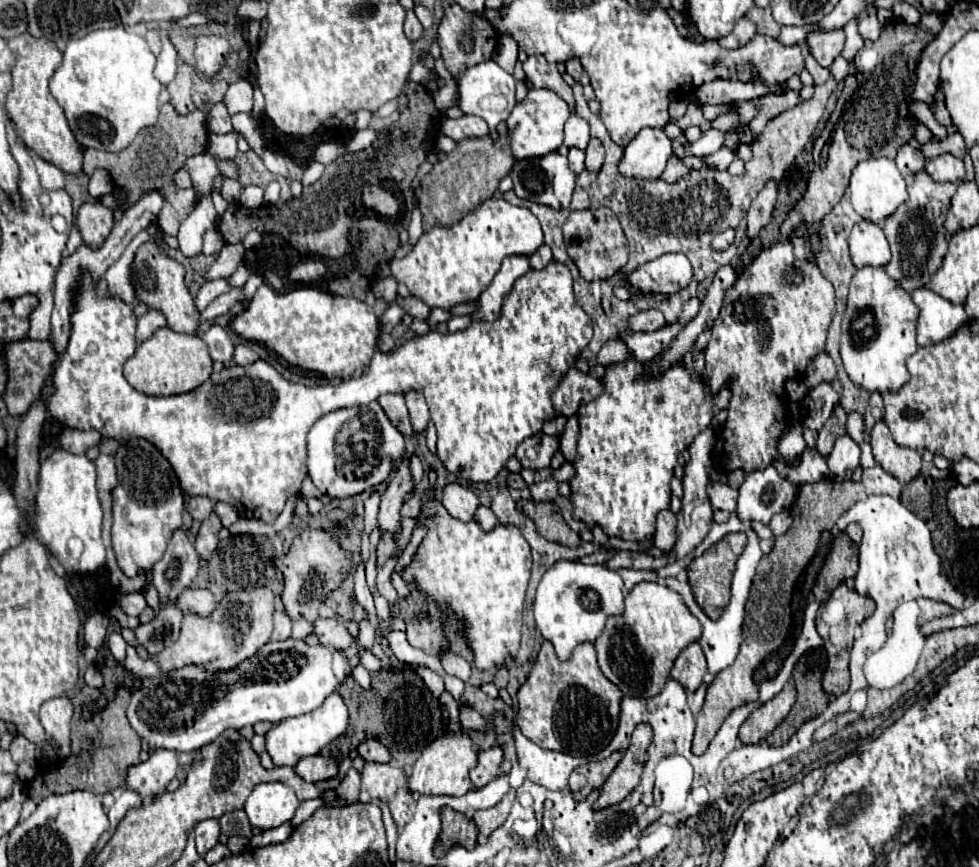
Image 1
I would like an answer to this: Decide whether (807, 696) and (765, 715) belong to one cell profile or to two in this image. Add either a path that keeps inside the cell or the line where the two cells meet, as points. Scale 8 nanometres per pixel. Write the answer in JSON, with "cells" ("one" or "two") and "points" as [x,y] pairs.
{"cells":"two","points":[[765,741],[774,731],[774,728],[777,728],[784,721],[784,718],[790,713],[792,706],[796,703],[798,693],[792,680]]}

